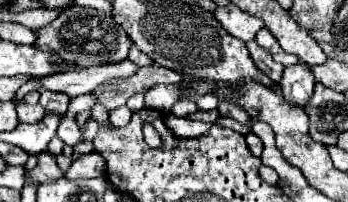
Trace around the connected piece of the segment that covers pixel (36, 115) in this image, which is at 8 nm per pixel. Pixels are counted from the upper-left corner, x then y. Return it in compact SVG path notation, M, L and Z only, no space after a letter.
M20 104L16 110L18 110L18 120L20 122L26 122L26 124L36 124L36 122L40 122L46 116L46 112L44 112L42 106Z

